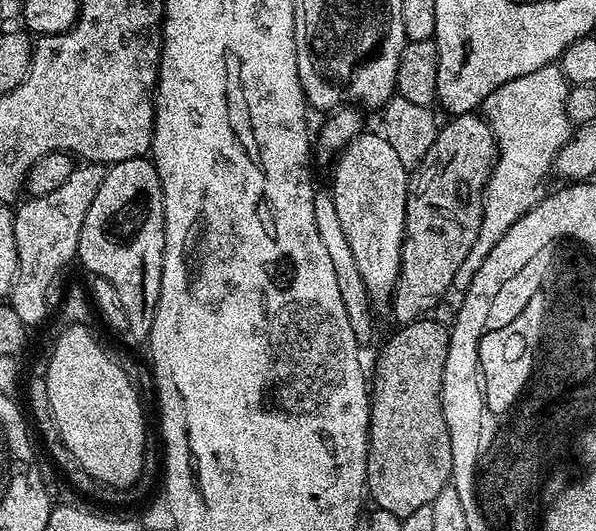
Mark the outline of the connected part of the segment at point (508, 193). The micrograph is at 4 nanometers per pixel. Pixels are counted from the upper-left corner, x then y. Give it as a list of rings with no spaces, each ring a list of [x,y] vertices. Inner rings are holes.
[[[559,64],[542,65],[533,73],[521,73],[505,85],[499,85],[489,97],[482,102],[482,113],[489,125],[492,126],[492,134],[496,136],[498,156],[492,167],[492,176],[488,178],[488,184],[484,186],[484,218],[478,239],[474,247],[466,255],[462,267],[458,267],[455,288],[464,291],[471,282],[472,276],[482,261],[490,255],[490,251],[502,239],[507,229],[511,229],[514,222],[523,217],[537,201],[542,193],[536,188],[544,181],[548,169],[553,168],[556,160],[556,152],[566,144],[570,136],[570,122],[568,120],[568,90],[569,82],[564,80],[564,72]]]

